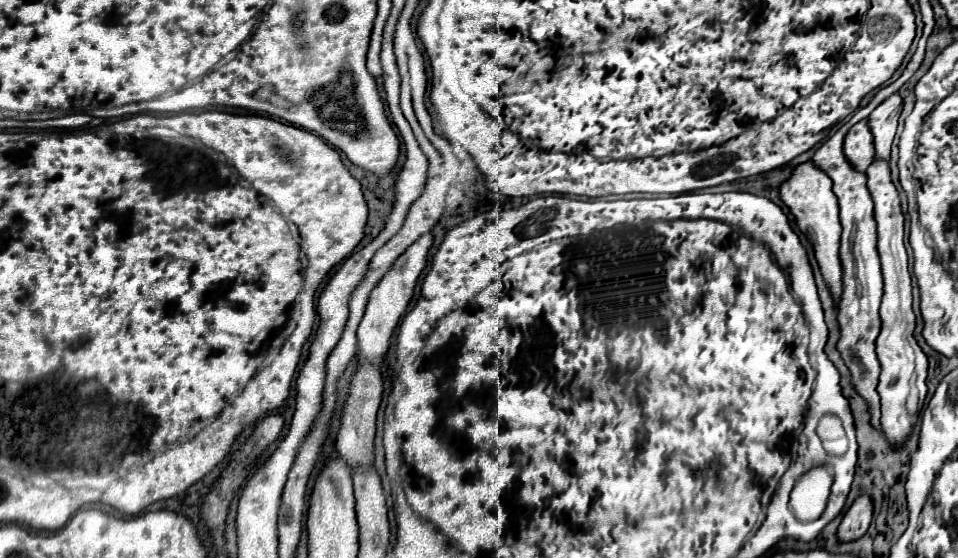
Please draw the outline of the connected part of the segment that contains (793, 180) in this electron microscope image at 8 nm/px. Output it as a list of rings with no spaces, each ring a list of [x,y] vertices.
[[[806,162],[798,166],[792,176],[780,186],[780,198],[786,202],[790,212],[796,218],[796,224],[800,232],[806,234],[810,244],[814,246],[814,256],[818,260],[824,284],[828,286],[834,304],[838,308],[840,296],[842,296],[842,264],[840,264],[840,234],[842,226],[838,220],[838,202],[832,192],[832,180],[818,168],[812,166],[812,162]]]

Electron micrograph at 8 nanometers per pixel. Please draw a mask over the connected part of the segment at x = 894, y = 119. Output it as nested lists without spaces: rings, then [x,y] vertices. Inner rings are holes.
[[[894,94],[870,114],[868,126],[874,136],[874,148],[876,148],[874,160],[890,160],[890,146],[896,134],[900,112],[902,112],[902,98]]]

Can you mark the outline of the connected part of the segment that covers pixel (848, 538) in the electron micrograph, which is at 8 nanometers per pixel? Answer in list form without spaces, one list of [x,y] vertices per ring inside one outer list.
[[[860,496],[846,510],[840,526],[838,526],[838,542],[854,542],[862,538],[872,520],[872,500],[868,496]]]

